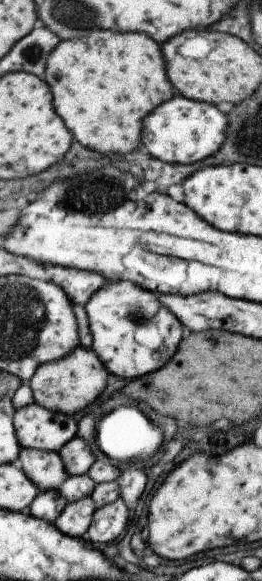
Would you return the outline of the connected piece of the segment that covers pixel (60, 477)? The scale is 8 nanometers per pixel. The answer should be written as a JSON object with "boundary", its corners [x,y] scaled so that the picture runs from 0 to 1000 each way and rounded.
{"boundary":[[[76,771],[69,787],[80,797],[84,814],[156,845],[218,843],[225,835],[260,824],[248,816],[237,792],[218,778],[179,778],[160,775],[88,773]]]}

